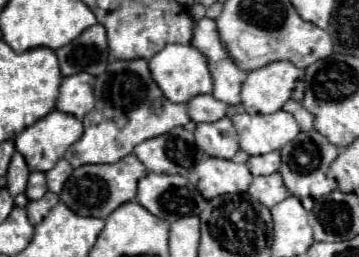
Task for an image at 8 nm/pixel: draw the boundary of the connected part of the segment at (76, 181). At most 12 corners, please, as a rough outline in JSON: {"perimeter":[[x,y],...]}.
{"perimeter":[[135,155],[75,169],[61,201],[105,219],[135,199],[147,169]]}

